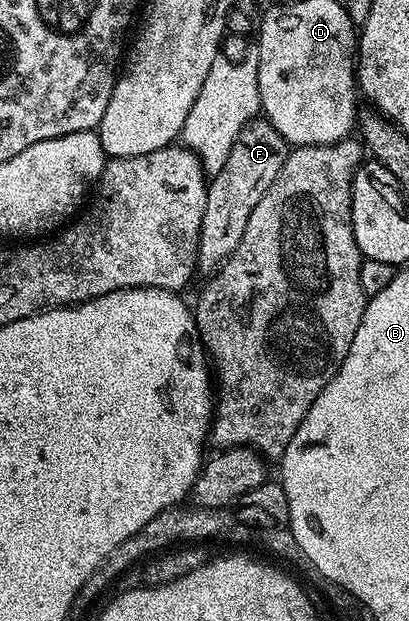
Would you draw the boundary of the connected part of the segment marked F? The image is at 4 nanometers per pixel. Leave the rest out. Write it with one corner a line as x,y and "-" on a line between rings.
264,117
251,120
239,133
235,145
231,145
227,161
223,161
223,169
216,171
207,183
207,205
203,205
203,225
199,229
197,246
198,272
216,272
231,253
235,253
239,241
243,241
243,233
255,205
259,205
259,201
263,201
263,193
271,189
290,150
290,144

